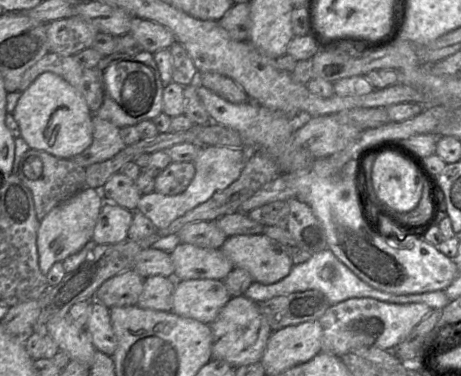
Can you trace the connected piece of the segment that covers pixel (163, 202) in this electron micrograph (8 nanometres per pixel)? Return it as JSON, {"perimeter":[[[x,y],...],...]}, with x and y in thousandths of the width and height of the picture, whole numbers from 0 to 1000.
{"perimeter":[[[440,388],[421,428],[423,465],[397,511],[384,519],[356,519],[338,508],[312,516],[302,532],[297,559],[321,577],[341,612],[360,612],[377,585],[443,540],[469,511],[490,503],[514,479],[531,441],[540,404],[525,394],[497,388]]]}

